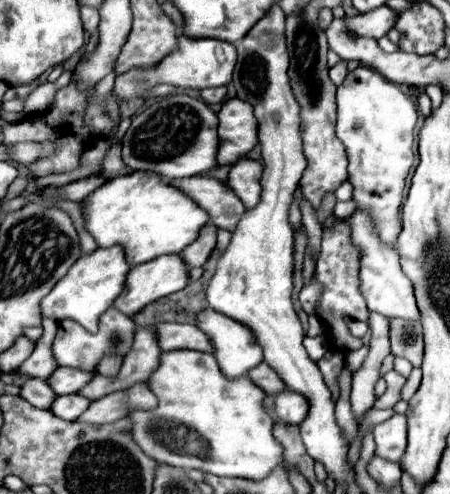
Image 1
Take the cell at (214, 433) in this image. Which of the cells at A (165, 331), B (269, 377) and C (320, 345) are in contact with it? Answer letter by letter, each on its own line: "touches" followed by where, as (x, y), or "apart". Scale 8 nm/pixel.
A: touches (189, 349)
B: touches (256, 385)
C: apart

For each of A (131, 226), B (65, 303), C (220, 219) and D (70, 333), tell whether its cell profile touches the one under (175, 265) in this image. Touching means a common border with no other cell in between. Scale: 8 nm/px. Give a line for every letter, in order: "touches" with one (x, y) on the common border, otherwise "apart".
A: touches (155, 257)
B: touches (123, 288)
C: apart
D: touches (121, 312)

